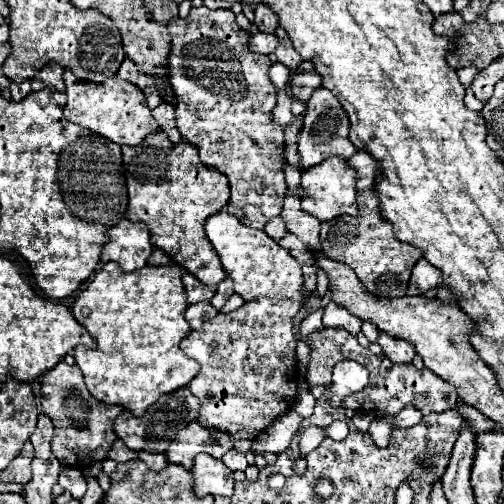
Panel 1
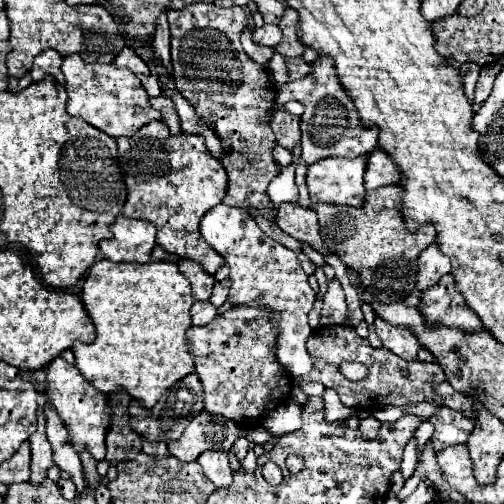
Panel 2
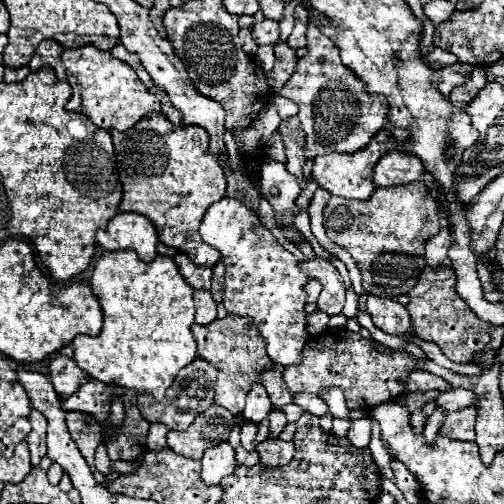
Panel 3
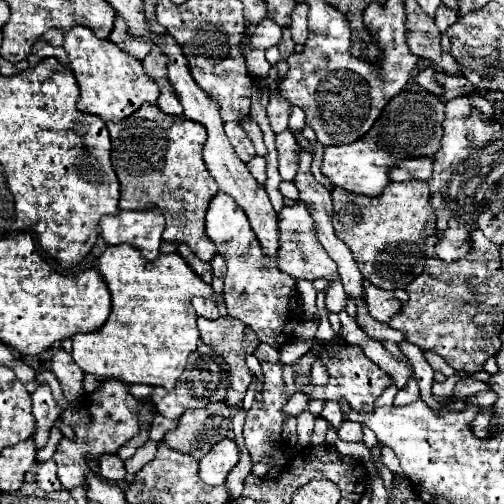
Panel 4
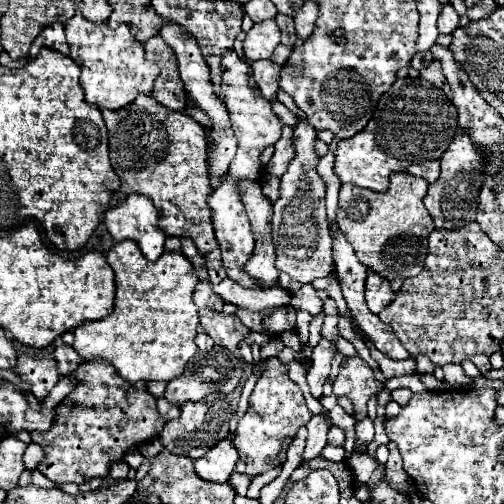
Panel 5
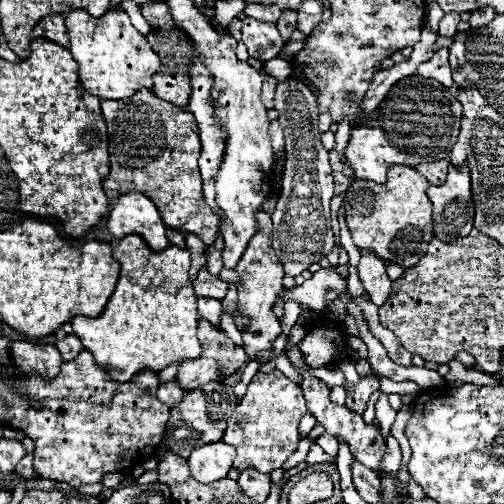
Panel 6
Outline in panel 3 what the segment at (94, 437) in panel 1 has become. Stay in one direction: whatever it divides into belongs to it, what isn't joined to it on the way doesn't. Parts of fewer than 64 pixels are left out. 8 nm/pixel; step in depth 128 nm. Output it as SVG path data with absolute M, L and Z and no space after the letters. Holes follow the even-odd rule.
M56 354L50 360L48 374L60 400L66 400L68 396L72 396L82 384L90 380L90 376L82 368L78 368L78 364L72 358L66 358L62 354ZM98 446L98 450L96 450L96 470L102 472L102 474L110 474L112 472L110 466L112 466L112 462L106 456L106 448L104 446Z

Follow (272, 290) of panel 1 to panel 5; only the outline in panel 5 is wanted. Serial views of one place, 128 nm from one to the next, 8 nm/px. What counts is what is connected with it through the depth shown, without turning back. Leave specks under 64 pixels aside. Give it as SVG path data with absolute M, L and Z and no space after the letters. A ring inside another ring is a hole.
M224 182L224 184L220 184L220 186L208 196L208 206L210 206L210 210L212 210L214 234L216 234L216 240L218 240L218 244L220 244L220 250L222 250L222 264L224 264L224 268L226 268L228 278L232 278L234 282L238 282L238 284L244 286L244 288L258 288L256 280L244 272L244 264L248 262L248 258L250 258L252 252L254 252L254 234L252 234L252 230L250 230L250 222L248 222L248 216L246 216L246 212L244 212L244 204L240 202L240 194L238 194L234 182ZM238 310L236 316L244 322L244 326L248 326L248 330L252 332L264 332L262 320L270 314L272 310L262 310L262 312L252 312L252 310Z

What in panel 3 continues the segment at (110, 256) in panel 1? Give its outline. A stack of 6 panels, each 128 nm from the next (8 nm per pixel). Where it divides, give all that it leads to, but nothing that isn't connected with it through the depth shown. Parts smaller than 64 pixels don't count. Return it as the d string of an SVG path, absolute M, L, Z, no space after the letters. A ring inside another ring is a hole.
M118 212L106 230L96 234L96 242L102 250L134 250L140 260L152 262L156 258L156 228L142 214Z

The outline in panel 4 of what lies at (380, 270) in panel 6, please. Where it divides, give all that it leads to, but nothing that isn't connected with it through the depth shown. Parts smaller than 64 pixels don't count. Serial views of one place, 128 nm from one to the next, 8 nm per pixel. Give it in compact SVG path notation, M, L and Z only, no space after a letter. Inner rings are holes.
M364 280L364 292L366 292L366 304L370 310L370 316L374 320L388 322L402 308L400 300L392 292L380 290L374 284L368 284L368 280Z

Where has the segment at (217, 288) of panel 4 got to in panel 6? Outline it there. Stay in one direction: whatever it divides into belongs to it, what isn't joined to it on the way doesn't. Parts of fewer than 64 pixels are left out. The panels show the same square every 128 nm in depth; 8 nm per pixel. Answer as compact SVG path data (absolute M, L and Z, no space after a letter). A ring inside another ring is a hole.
M218 236L216 242L208 248L208 264L206 264L206 268L214 276L218 276L220 270L222 270L222 246L224 246L222 236Z

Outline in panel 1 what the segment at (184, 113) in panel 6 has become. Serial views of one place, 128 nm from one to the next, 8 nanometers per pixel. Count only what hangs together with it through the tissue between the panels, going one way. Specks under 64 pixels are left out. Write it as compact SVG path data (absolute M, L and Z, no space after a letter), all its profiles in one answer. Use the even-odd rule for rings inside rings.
M166 132L144 138L138 146L122 146L128 186L128 212L132 222L144 222L154 248L166 252L174 264L186 268L202 284L218 284L226 278L220 258L206 238L204 224L210 214L220 212L230 200L228 180L222 172L200 162L198 148L190 142L172 144Z

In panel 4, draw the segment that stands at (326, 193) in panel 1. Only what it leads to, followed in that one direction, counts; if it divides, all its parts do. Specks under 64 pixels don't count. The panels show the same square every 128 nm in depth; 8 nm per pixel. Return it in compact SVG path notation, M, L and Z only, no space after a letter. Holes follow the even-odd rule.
M404 92L394 96L384 108L382 116L376 120L372 130L360 140L346 146L328 146L324 148L322 174L336 186L346 192L380 196L380 192L390 182L388 168L394 162L428 156L432 158L442 140L442 122L444 122L444 102L430 92Z

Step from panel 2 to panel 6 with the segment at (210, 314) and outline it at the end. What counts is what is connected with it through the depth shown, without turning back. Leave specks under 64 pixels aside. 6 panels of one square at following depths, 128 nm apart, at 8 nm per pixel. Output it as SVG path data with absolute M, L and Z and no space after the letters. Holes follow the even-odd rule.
M200 270L198 278L194 280L194 294L196 298L216 298L224 300L228 292L228 284L222 282L218 276L212 276L208 270Z

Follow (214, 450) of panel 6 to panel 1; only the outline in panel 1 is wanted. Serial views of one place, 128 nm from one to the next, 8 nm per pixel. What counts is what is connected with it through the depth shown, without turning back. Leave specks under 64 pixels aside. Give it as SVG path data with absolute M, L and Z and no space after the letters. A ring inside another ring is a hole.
M198 454L192 468L194 476L194 496L232 496L234 478L232 472L222 464L222 460L214 460L208 454Z

